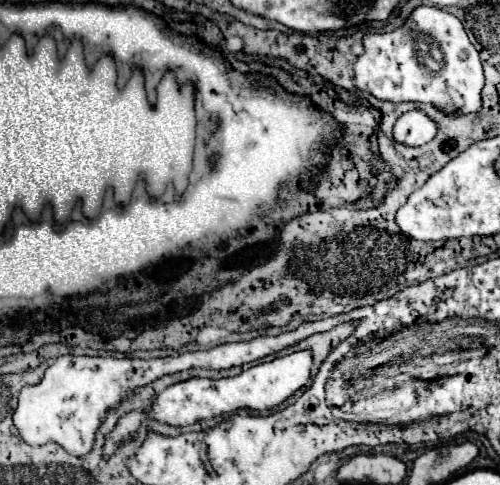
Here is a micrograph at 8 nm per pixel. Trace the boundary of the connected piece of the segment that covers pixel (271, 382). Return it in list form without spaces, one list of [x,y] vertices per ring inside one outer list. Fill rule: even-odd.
[[[298,350],[280,358],[274,358],[270,362],[260,362],[248,370],[242,370],[238,376],[232,378],[190,378],[184,382],[176,382],[168,388],[164,388],[160,394],[152,398],[152,404],[146,412],[134,410],[124,414],[114,430],[106,434],[104,446],[102,446],[102,456],[110,458],[122,442],[126,442],[130,436],[136,436],[138,426],[142,420],[158,420],[160,424],[168,426],[190,426],[198,420],[208,420],[226,412],[234,412],[238,408],[246,410],[270,410],[278,404],[282,404],[286,398],[290,398],[296,390],[306,386],[310,380],[310,368],[312,368],[312,352],[310,350]]]

